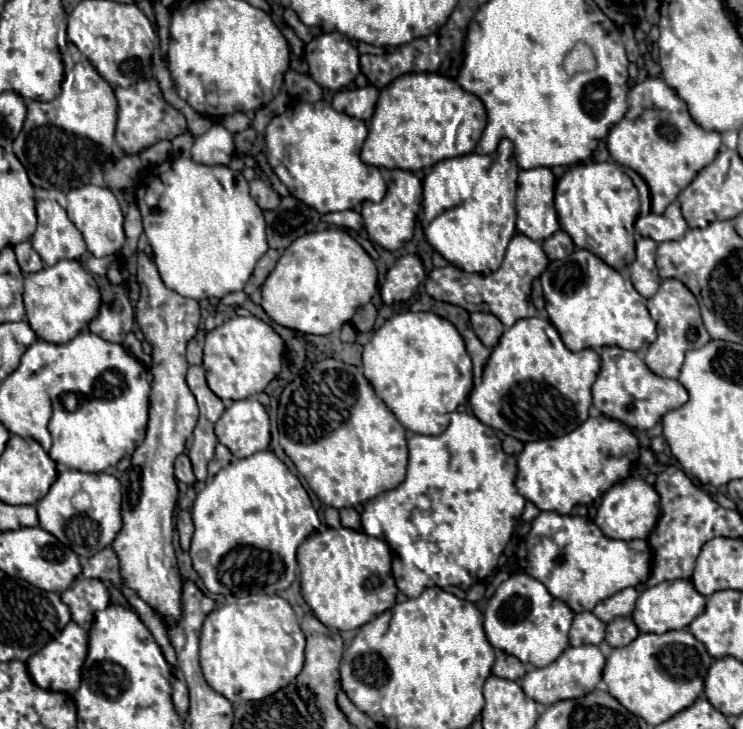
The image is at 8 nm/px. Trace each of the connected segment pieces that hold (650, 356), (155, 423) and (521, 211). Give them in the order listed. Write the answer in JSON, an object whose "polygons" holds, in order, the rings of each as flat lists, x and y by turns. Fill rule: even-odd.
{"polygons":[[[664,279,658,293,647,300,647,309,652,319,658,321,658,339,648,347,646,353,646,365,650,371,654,371,660,377,676,379,684,361,684,353,688,349,702,347,710,341,710,335,702,323,700,307,696,297,690,293,690,289,680,283,678,279]],[[138,255,138,283,140,283,140,301,138,301,138,309,136,309,136,321,146,337,146,341,152,345,152,395,150,395,150,421,148,421,148,429,146,429,146,437,142,441,142,445,134,451,132,455,132,465,126,471,128,481,120,481,122,485,122,529,116,535,114,543,110,545,114,549,114,553,118,555,120,561,120,577,122,583,136,591,136,595,148,603,152,607,152,611,164,621,166,627,176,627,178,619,182,619,184,613,184,605,182,605,182,585,184,579,180,575,180,567,178,567,178,559,176,559,176,551,174,551,174,505,176,505,176,497,178,497,178,487,176,487,176,479,174,479,174,461,176,457,184,451,186,439,192,435,192,429,196,425,198,419,198,407,196,407,196,399,192,395,192,391,186,385,186,343,188,339,192,339,196,335,198,323,200,323,200,307,198,301,194,299,186,299,182,295,178,295,176,291,170,291,158,271,156,265,144,255]],[[548,167,520,171,518,193,516,193,516,213,518,213,516,231,518,233,522,233,534,241,544,241,560,229,558,215,554,209,554,185,556,185,556,177]]]}

